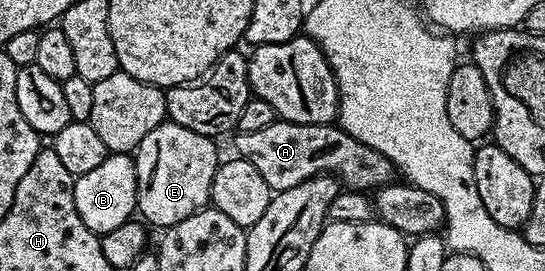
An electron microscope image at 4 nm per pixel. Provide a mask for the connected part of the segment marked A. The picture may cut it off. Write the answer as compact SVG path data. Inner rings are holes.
M277 119L262 131L237 132L235 137L235 152L258 170L273 191L298 187L298 183L321 175L335 175L341 186L352 191L375 191L394 181L394 163L387 152L363 145L332 123L303 125Z

